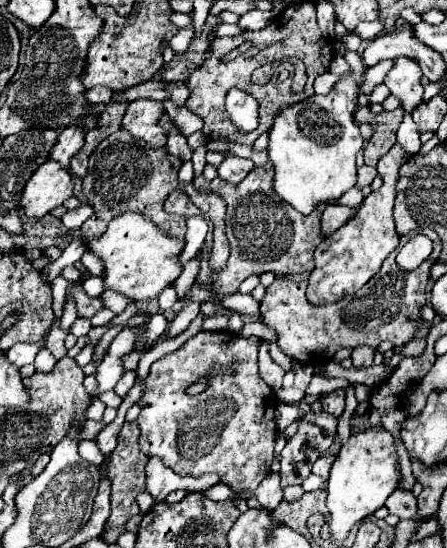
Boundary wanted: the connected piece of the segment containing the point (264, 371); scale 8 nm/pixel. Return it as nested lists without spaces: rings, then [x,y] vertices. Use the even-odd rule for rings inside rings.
[[[261,344],[261,350],[259,350],[259,376],[273,388],[273,392],[277,392],[281,388],[283,368],[271,360],[265,344]]]

